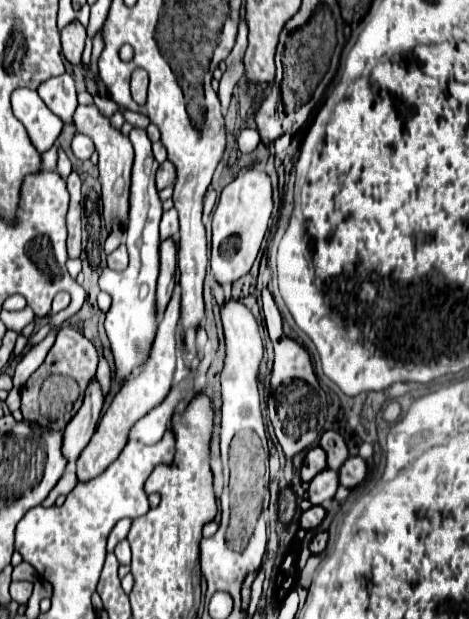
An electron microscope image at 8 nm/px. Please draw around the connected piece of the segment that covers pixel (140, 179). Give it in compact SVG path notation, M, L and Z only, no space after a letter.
M132 129L130 141L136 151L134 167L132 167L132 185L130 185L130 213L128 213L128 227L126 227L130 265L124 271L110 271L110 275L100 275L100 289L110 293L112 297L112 307L106 313L106 333L114 353L114 363L116 363L114 379L118 383L126 381L136 369L140 369L142 361L146 361L148 349L152 346L160 321L158 311L154 309L156 279L158 279L158 243L160 243L158 223L162 217L162 203L154 185L154 173L158 169L158 163L152 155L152 143L148 139L146 129Z

